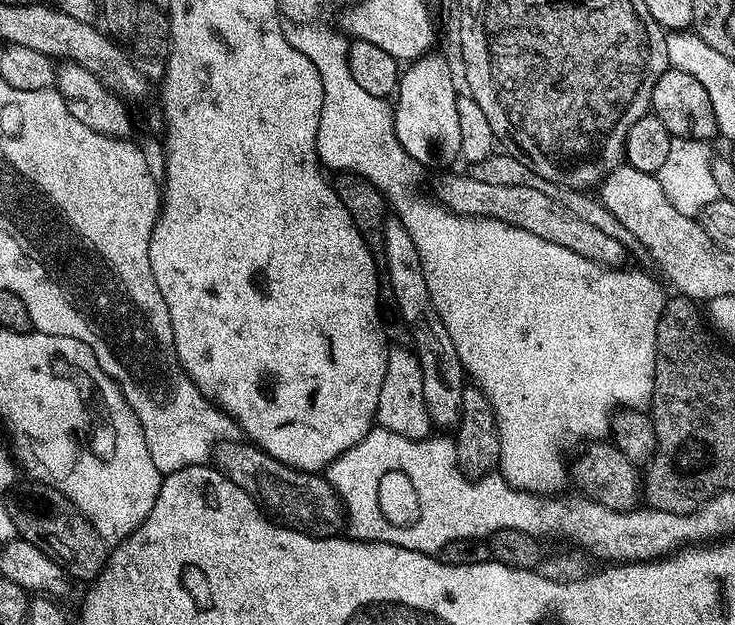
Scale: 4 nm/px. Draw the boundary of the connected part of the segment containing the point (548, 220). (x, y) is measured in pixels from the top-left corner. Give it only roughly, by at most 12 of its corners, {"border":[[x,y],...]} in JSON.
{"border":[[436,180],[458,216],[485,216],[620,266],[622,242],[530,186]]}

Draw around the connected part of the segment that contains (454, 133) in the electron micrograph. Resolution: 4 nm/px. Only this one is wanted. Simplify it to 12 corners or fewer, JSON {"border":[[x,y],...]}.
{"border":[[437,54],[413,60],[394,93],[409,161],[460,160],[456,80]]}

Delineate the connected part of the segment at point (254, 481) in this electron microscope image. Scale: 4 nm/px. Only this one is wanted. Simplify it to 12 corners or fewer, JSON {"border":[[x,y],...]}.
{"border":[[250,442],[215,467],[279,523],[332,538],[342,501],[323,475]]}

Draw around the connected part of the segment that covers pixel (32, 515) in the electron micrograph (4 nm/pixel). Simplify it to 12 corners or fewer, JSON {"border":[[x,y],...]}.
{"border":[[48,484],[8,504],[16,536],[73,581],[95,581],[110,548]]}

